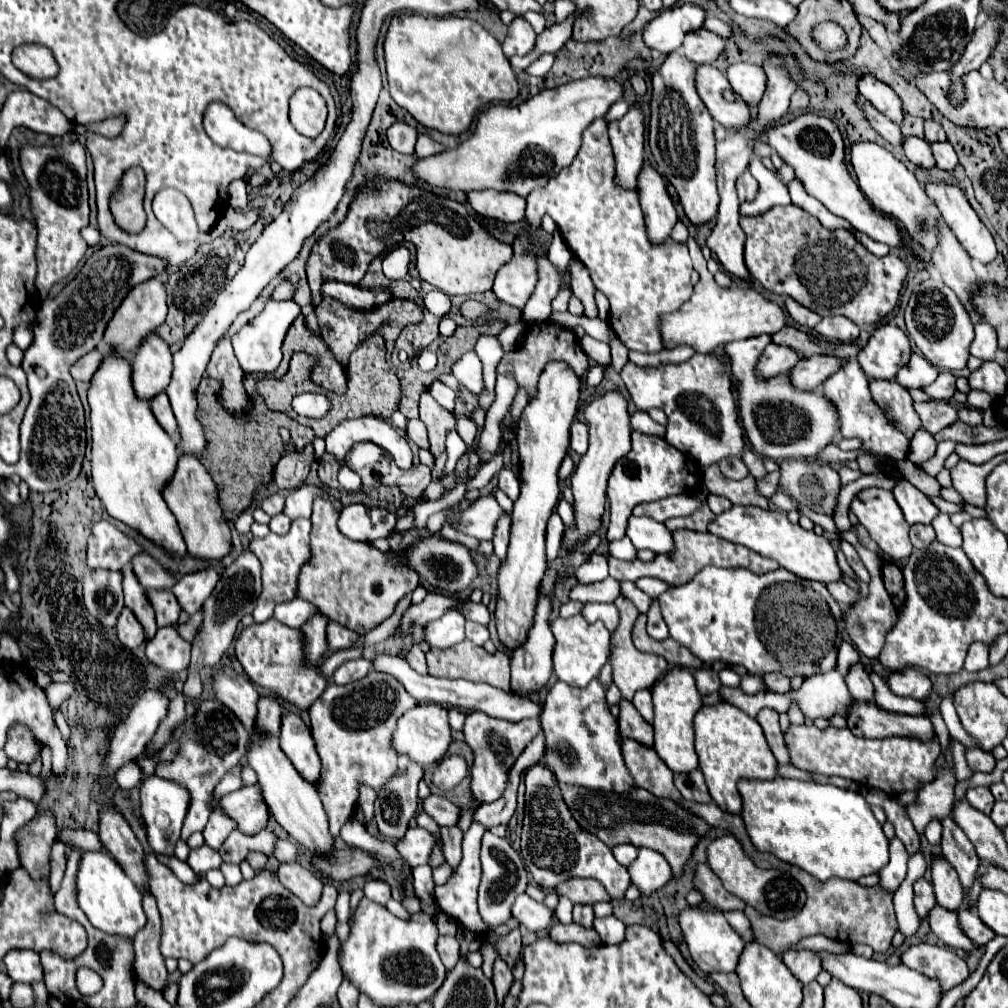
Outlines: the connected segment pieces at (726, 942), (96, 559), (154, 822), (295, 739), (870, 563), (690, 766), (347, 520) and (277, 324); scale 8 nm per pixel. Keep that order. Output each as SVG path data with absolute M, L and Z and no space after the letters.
M686 906L678 914L678 924L682 928L682 936L690 950L690 956L702 972L706 974L708 972L734 972L738 964L738 956L742 954L742 948L744 948L744 940L732 930L732 926L726 922L722 912Z
M100 520L92 528L92 536L88 540L88 566L90 568L106 568L106 570L122 570L134 554L142 552L142 548L122 534L114 524Z
M150 776L148 782L140 788L140 814L146 826L148 844L156 854L168 854L168 856L174 854L174 840L180 838L180 828L184 822L188 800L190 796L186 796L186 790L180 784L162 780L158 776Z
M284 714L280 728L280 748L290 758L298 774L310 782L318 784L320 780L320 758L314 748L312 734L308 726L296 714Z
M846 530L846 532L838 532L838 534L840 534L846 542L850 542L850 544L856 548L856 552L860 554L860 558L862 558L866 570L870 572L870 582L868 582L868 590L870 590L870 592L868 592L868 596L858 594L860 598L858 598L850 608L846 608L846 612L844 612L844 628L846 628L846 634L850 636L852 644L858 648L860 654L864 654L864 656L868 656L868 658L876 658L876 656L880 654L880 650L882 650L886 632L894 626L894 620L896 620L896 608L894 608L894 604L892 604L892 600L890 600L890 596L888 596L884 584L882 584L882 578L880 578L882 562L880 562L880 556L878 556L878 554L868 552L868 550L858 542L854 530Z
M670 668L654 686L654 750L662 758L662 762L674 772L690 772L698 768L698 756L694 752L694 726L692 718L702 708L702 696L696 690L694 676L686 668Z
M356 502L342 508L338 528L350 540L372 542L378 538L388 538L394 532L398 518L404 514L406 508L403 507L398 508L396 512L388 512L378 506L366 506Z
M294 300L288 302L268 302L266 308L246 326L242 326L242 330L238 334L232 336L232 346L236 352L236 358L242 366L242 370L246 374L250 372L258 372L258 374L268 374L274 372L282 360L282 340L290 328L290 324L300 316L300 306Z

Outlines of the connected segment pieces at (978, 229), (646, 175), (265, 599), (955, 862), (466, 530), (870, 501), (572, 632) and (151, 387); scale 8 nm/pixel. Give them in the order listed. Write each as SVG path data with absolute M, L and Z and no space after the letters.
M928 182L926 194L936 202L944 222L952 228L958 242L972 258L980 260L982 264L988 264L996 258L996 244L992 234L980 222L978 214L966 200L966 194L958 186Z
M648 164L642 168L642 176L638 182L638 196L644 212L648 238L652 244L662 244L670 236L674 224L678 222L678 216L666 192L662 176Z
M300 518L292 522L290 532L284 534L284 536L278 536L274 532L270 532L264 538L252 538L250 540L248 550L262 564L262 594L258 596L258 606L252 612L256 622L266 622L268 618L272 618L274 608L278 604L294 600L296 588L298 588L298 572L312 556L312 552L310 552L310 531L310 519Z
M950 816L942 820L942 856L956 870L962 886L970 890L980 858L970 840L966 840L966 834L954 824L954 820L950 820Z
M476 498L472 506L460 512L460 520L456 526L452 526L456 532L476 536L478 540L492 540L494 526L498 516L502 514L502 508L496 500L490 498Z
M866 488L856 494L856 498L850 504L850 510L856 514L860 524L868 530L870 538L880 546L880 552L890 556L892 560L906 560L912 552L912 544L908 538L910 526L906 524L902 510L898 508L898 502L894 500L894 494L884 488Z
M580 614L572 618L558 618L550 622L552 634L556 638L552 662L554 662L554 672L556 676L572 686L588 686L590 680L594 680L600 674L600 668L608 660L608 646L610 646L610 632L606 630L604 624L590 624L586 622Z
M150 334L132 356L132 386L138 398L152 400L164 392L172 378L172 352L166 342Z

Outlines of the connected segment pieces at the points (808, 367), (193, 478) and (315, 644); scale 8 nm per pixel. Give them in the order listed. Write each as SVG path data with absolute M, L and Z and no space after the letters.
M836 356L802 358L788 374L790 384L796 390L812 392L812 390L822 386L826 376L830 376L830 372L834 372L834 368L838 368L838 364L842 364L842 360L836 358Z
M180 456L176 472L172 480L168 482L168 486L164 488L164 500L180 524L190 556L200 558L200 560L222 560L230 554L232 528L220 508L218 488L198 458Z
M318 612L318 616L312 616L304 626L302 632L306 636L306 654L310 662L318 662L328 646L326 646L326 624L330 622L330 618L326 618L324 614Z

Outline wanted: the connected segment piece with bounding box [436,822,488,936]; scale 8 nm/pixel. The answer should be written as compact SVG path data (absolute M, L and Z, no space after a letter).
M472 822L468 832L463 834L462 859L456 874L444 886L436 886L436 902L438 902L438 906L444 912L448 912L454 920L458 920L460 924L466 924L466 928L470 928L478 936L484 936L488 932L486 924L482 924L482 918L480 918L478 906L476 906L478 886L480 886L480 838L482 838L484 832L486 832L486 826L482 826L480 822Z

